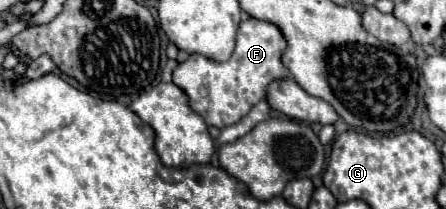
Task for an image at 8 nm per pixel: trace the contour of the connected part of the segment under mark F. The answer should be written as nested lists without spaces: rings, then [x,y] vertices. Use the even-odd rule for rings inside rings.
[[[245,19],[239,23],[237,43],[229,61],[213,63],[201,55],[189,55],[189,59],[179,63],[173,71],[173,83],[183,89],[183,93],[189,97],[189,107],[199,113],[207,125],[223,129],[237,123],[249,113],[251,105],[265,99],[267,85],[271,81],[289,77],[287,67],[281,63],[285,47],[287,39],[275,23]]]

